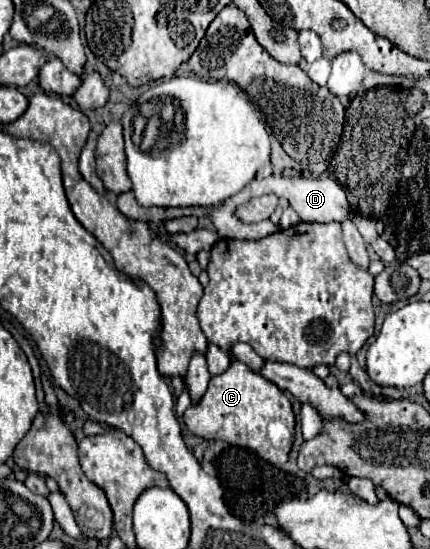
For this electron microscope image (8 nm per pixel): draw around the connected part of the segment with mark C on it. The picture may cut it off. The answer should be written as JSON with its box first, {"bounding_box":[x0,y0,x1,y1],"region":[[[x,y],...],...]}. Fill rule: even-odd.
{"bounding_box":[184,361,296,465],"region":[[[232,361],[226,373],[210,379],[208,391],[200,403],[188,407],[184,413],[184,423],[202,439],[220,439],[230,445],[248,447],[268,463],[282,465],[288,461],[288,453],[292,449],[296,417],[282,389],[244,363]]]}

